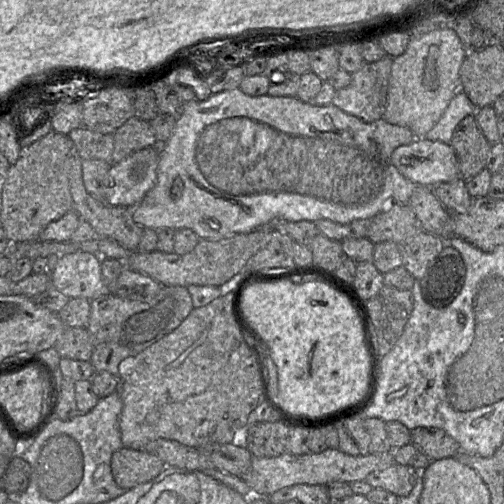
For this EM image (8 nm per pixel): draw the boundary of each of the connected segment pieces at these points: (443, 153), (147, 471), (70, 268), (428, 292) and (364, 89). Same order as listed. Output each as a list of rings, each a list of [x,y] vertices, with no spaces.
[[[425,137],[396,147],[390,161],[416,185],[433,187],[459,176],[458,160],[451,145]]]
[[[126,447],[114,451],[108,465],[115,484],[123,490],[151,481],[166,467],[158,457]]]
[[[88,252],[60,256],[51,273],[51,284],[69,298],[92,300],[103,290],[101,257]]]
[[[445,244],[424,276],[416,281],[420,284],[425,303],[436,309],[443,309],[458,296],[465,276],[466,266],[460,252],[450,244]]]
[[[386,55],[378,61],[364,63],[351,74],[347,87],[336,90],[331,104],[364,122],[382,118],[387,104],[392,59]]]

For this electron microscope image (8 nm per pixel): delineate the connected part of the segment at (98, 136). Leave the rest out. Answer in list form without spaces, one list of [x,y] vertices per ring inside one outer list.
[[[83,126],[67,134],[81,159],[109,160],[113,151],[113,134],[102,134]]]

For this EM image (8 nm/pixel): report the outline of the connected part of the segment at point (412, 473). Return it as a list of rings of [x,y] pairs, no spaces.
[[[394,464],[386,469],[371,472],[364,481],[373,488],[380,488],[402,497],[411,492],[420,472],[405,465]]]

